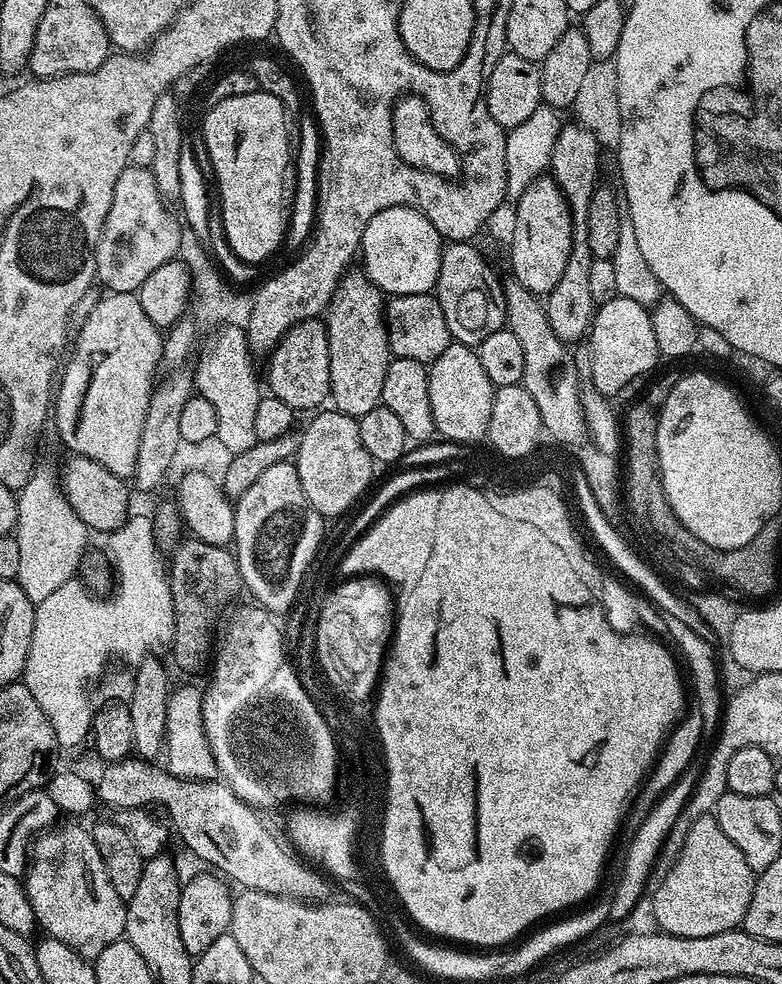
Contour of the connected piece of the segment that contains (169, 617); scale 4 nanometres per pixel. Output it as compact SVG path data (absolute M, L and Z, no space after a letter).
M129 515L128 521L121 528L107 533L106 540L108 540L106 556L114 573L114 587L107 597L108 601L89 591L79 579L73 578L58 586L58 590L54 590L50 598L36 605L34 630L22 683L30 690L30 694L34 694L34 702L42 706L42 714L50 718L50 726L54 726L56 743L61 749L76 748L83 740L85 743L89 739L94 704L88 701L84 691L92 679L93 682L101 675L102 665L105 662L113 658L134 658L130 656L143 658L156 650L159 644L168 646L172 643L175 620L171 586L165 565L160 565L161 549L158 547L154 531L153 517Z

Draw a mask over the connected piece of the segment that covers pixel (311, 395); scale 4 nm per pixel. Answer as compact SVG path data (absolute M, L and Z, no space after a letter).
M323 319L303 320L302 323L295 324L276 343L267 360L267 391L273 396L282 398L282 402L286 402L286 406L290 406L294 410L301 410L300 408L316 410L323 405L320 404L323 400L329 399L332 391L330 386L330 342Z

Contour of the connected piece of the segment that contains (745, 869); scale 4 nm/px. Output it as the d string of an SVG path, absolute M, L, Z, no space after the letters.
M712 814L698 818L694 826L690 826L690 834L686 834L686 842L682 846L680 856L672 863L670 871L663 873L659 879L660 885L652 896L655 927L659 931L682 938L706 938L706 934L722 934L731 928L740 928L756 885L756 876L750 866L746 866L742 850L738 850L738 846L734 846L734 842L726 838L722 826L718 826L715 815Z

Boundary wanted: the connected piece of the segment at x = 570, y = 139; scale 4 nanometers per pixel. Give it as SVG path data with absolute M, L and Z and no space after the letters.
M565 123L560 129L558 140L554 142L550 165L550 175L562 190L572 215L572 249L566 270L562 270L562 278L558 278L558 286L554 286L554 290L546 294L544 312L548 315L554 334L558 334L558 338L569 346L583 341L589 335L592 318L598 307L590 294L590 266L594 257L586 234L586 214L590 214L590 198L598 187L599 180L596 179L600 176L599 142L597 134L583 124Z

